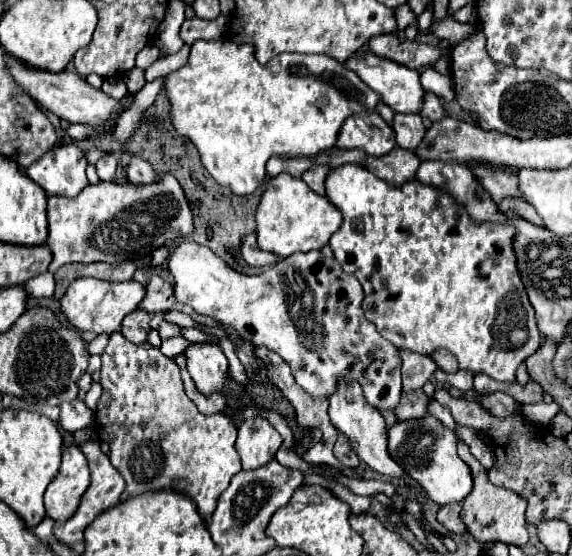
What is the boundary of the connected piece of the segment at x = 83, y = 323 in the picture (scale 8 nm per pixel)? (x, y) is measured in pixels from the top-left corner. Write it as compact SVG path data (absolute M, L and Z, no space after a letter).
M79 278L73 284L69 284L67 292L63 294L61 310L69 318L69 322L79 330L91 330L95 334L111 334L121 328L121 320L137 308L137 304L143 300L145 288L143 284L135 280L127 282L105 282L97 278Z

